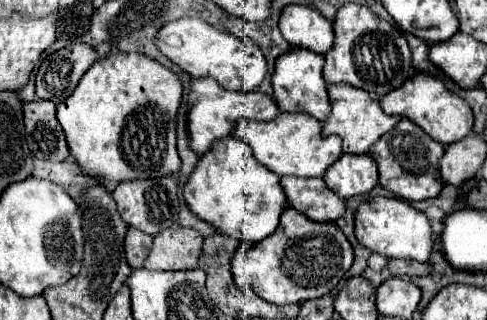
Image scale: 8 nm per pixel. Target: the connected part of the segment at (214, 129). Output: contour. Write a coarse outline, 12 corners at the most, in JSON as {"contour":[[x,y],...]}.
{"contour":[[193,78],[189,146],[195,154],[233,134],[239,118],[271,120],[261,92],[229,92]]}

